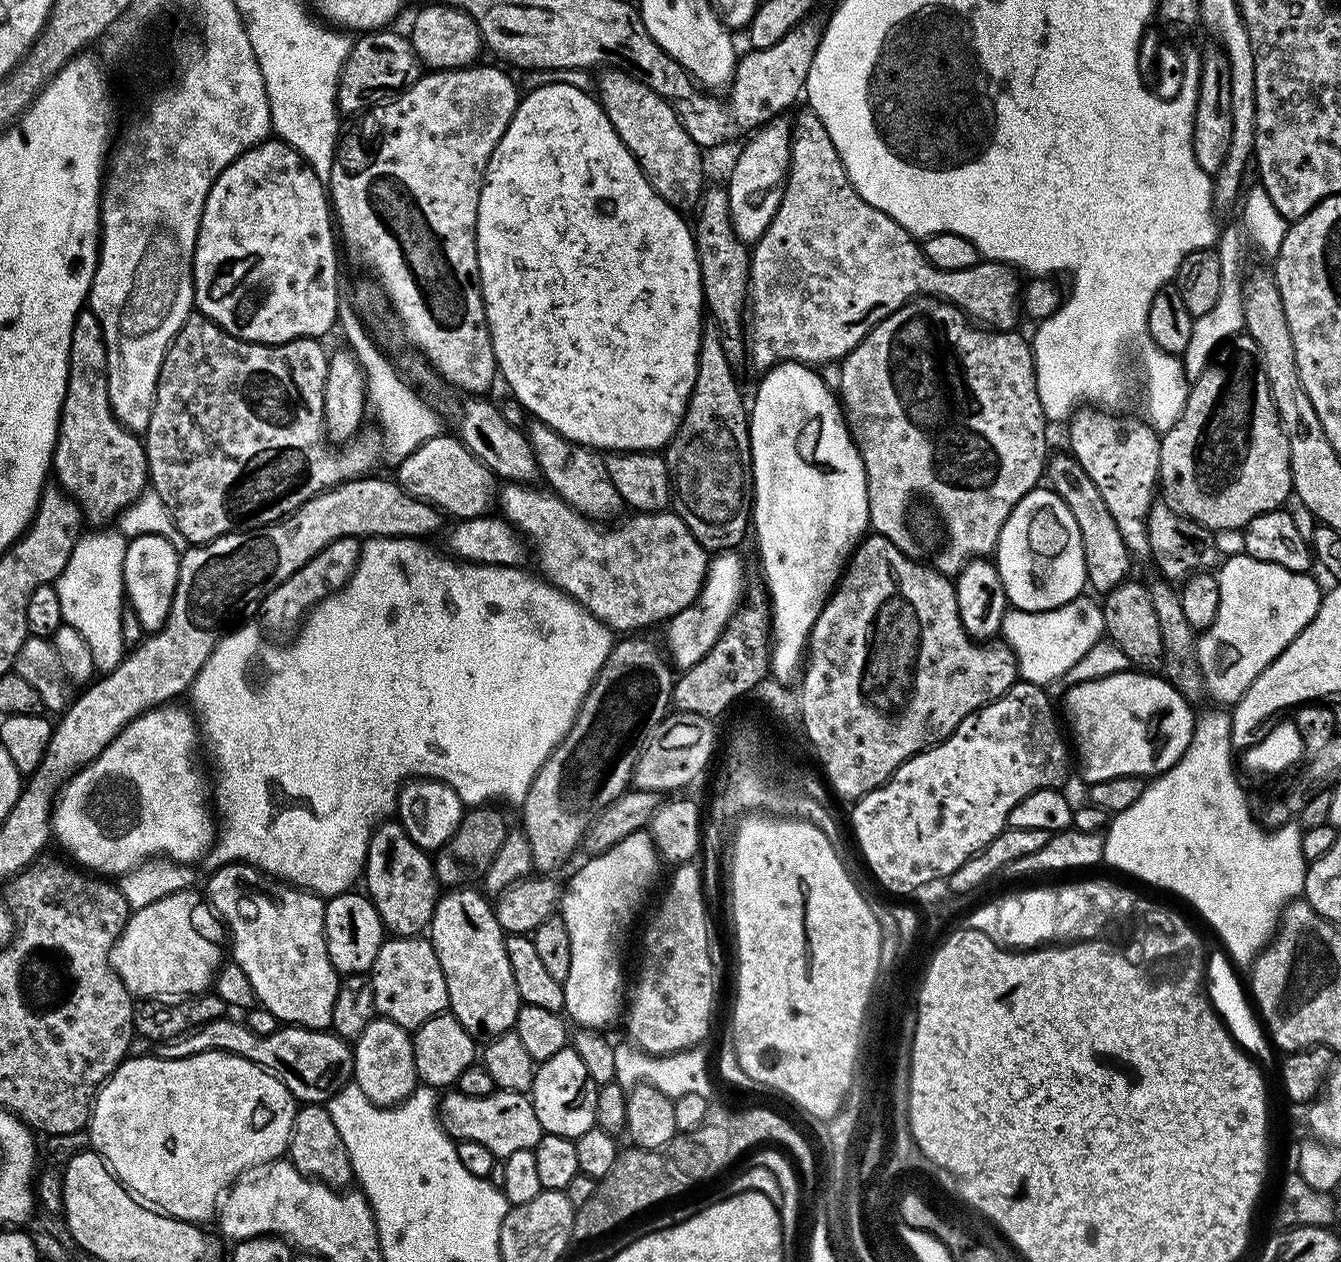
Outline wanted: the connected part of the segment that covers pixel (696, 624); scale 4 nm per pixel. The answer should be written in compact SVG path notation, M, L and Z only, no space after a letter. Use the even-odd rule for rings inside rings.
M735 551L713 555L708 565L708 577L704 580L704 589L700 591L699 598L690 607L683 608L667 621L668 648L666 644L666 652L677 669L686 670L694 666L711 650L741 603L746 592L744 564L736 555Z

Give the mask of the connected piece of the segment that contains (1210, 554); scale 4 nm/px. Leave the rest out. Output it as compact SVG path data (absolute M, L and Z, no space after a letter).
M1156 502L1152 505L1148 515L1148 533L1152 551L1151 563L1156 563L1156 568L1160 571L1157 573L1169 582L1189 580L1191 576L1207 573L1221 563L1222 555L1215 548L1212 531L1203 528L1198 522L1184 519L1179 512L1163 502Z

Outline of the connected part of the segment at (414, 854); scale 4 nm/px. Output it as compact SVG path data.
M389 818L377 824L375 830L372 831L372 837L368 843L368 860L364 863L362 880L363 883L368 883L366 895L378 910L385 929L393 937L420 936L423 928L425 931L431 925L438 899L438 891L436 892L438 881L434 860L425 849L420 848L412 841L410 834L406 834L404 825L400 823L399 819Z

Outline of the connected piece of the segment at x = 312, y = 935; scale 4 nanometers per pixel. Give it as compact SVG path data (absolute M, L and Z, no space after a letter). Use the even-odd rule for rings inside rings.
M223 864L211 875L208 880L208 900L216 907L217 914L224 919L224 924L228 927L228 936L232 939L231 959L249 978L257 1005L270 1010L277 1022L283 1022L288 1026L331 1029L334 998L338 994L341 977L330 962L330 954L326 950L325 901L315 892L297 888L275 876L270 876L253 864Z

